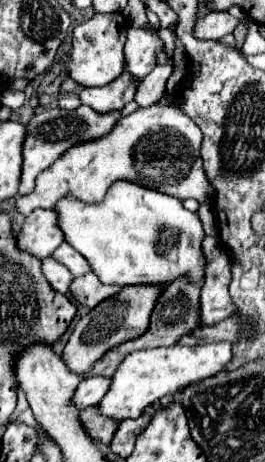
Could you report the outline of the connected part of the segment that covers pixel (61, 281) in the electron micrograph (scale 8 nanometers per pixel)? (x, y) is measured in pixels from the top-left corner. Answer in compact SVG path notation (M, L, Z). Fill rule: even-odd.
M46 257L46 259L42 259L42 273L44 273L44 277L48 279L48 283L52 285L54 291L58 291L62 295L68 293L68 287L70 287L74 277L64 265L54 261L52 257Z

